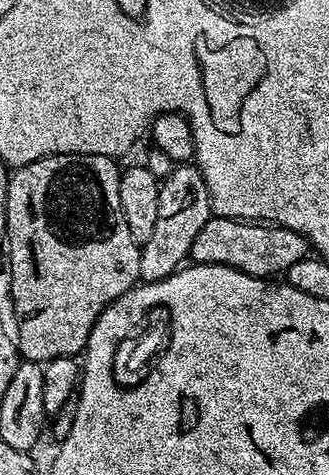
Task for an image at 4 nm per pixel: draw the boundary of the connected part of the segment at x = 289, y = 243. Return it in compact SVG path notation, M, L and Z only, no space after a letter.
M212 216L192 244L191 254L199 264L231 266L255 278L270 279L279 276L275 274L282 275L293 264L297 264L297 260L308 257L309 243L296 230L287 230L278 224Z

